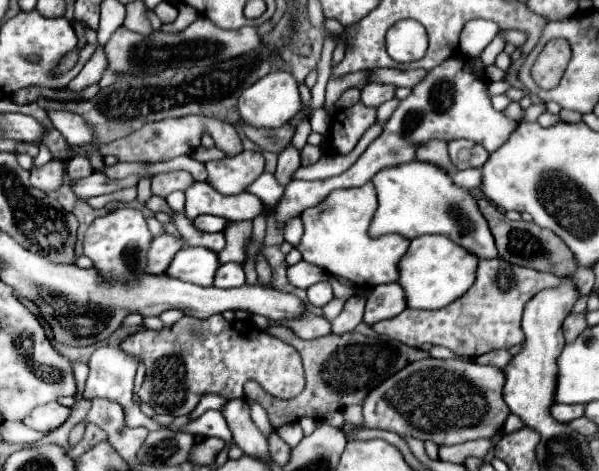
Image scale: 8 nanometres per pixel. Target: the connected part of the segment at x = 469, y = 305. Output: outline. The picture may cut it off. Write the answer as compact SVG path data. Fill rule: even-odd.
M503 258L481 260L477 270L475 284L467 290L467 294L447 308L441 310L413 310L407 308L399 316L375 322L371 326L379 336L387 336L407 346L421 346L421 344L437 344L445 346L457 356L463 358L477 358L491 350L511 348L515 344L523 344L525 336L521 330L521 316L523 308L536 293L543 288L559 286L559 278L551 276L549 272L537 272L531 268L523 268Z

